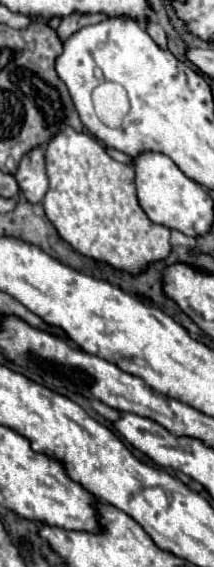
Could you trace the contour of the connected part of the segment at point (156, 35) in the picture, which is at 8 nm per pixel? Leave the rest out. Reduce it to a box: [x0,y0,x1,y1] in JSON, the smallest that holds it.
[147,21,167,49]

